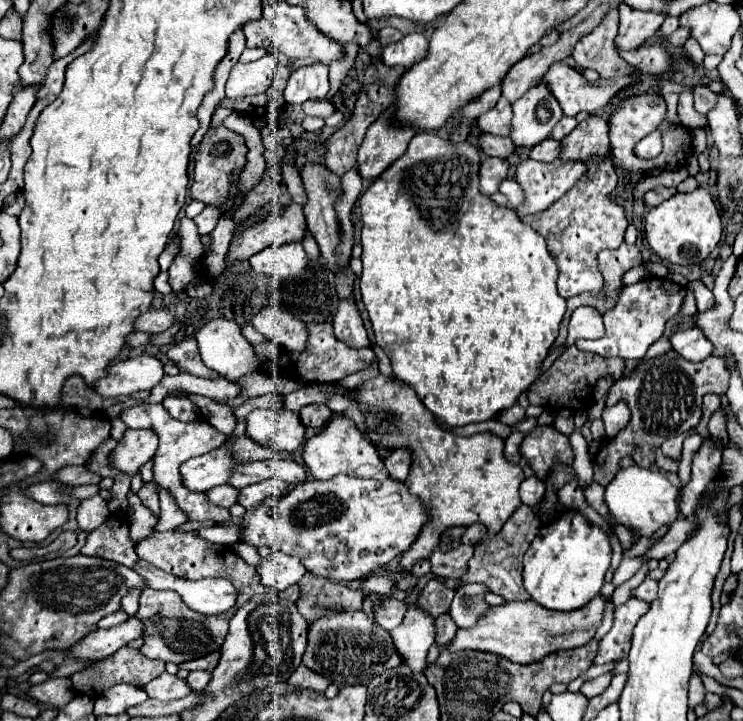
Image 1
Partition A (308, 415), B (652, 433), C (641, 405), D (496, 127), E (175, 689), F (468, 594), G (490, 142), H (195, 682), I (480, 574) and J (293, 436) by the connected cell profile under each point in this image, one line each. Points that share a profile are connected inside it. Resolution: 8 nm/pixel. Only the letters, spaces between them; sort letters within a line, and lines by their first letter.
A
B C
D
E
F
G
H
I
J

